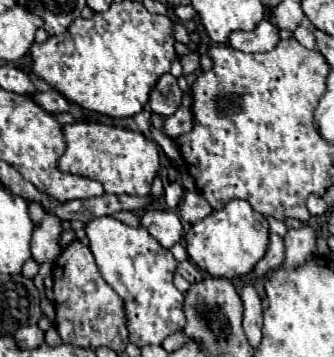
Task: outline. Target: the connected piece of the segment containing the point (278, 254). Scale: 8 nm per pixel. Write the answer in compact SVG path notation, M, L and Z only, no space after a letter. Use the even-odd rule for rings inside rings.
M271 234L269 236L267 254L257 262L255 274L257 276L265 276L267 272L279 268L283 262L285 262L285 244L283 244L283 238L279 234Z

